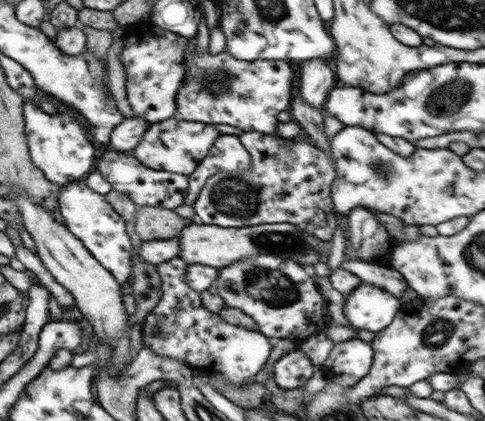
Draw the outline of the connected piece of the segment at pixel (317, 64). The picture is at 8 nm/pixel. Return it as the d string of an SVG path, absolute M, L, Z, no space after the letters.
M321 58L302 61L299 66L299 79L299 94L304 97L304 102L319 109L323 109L329 92L338 85L332 63Z

